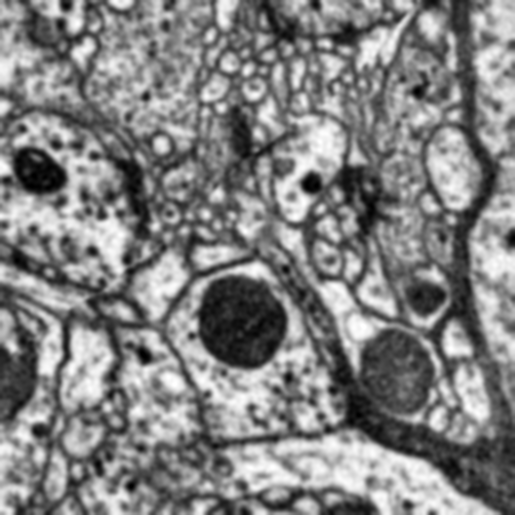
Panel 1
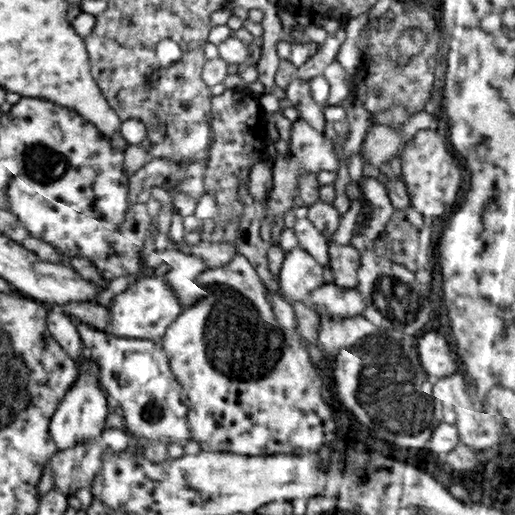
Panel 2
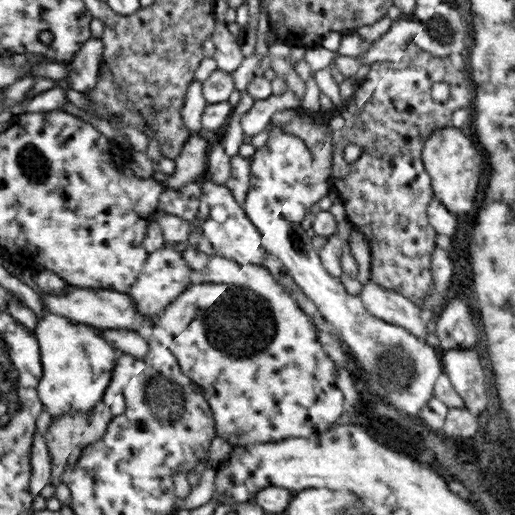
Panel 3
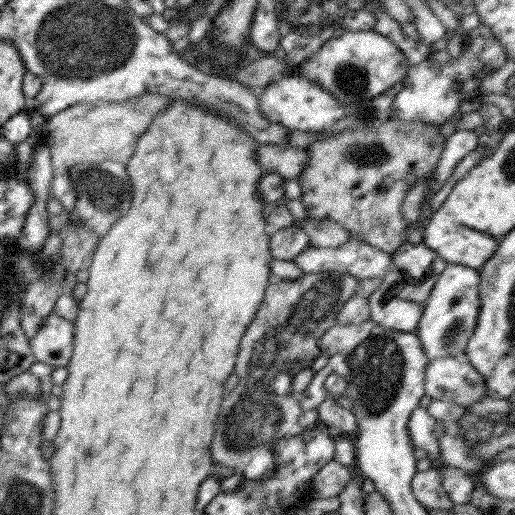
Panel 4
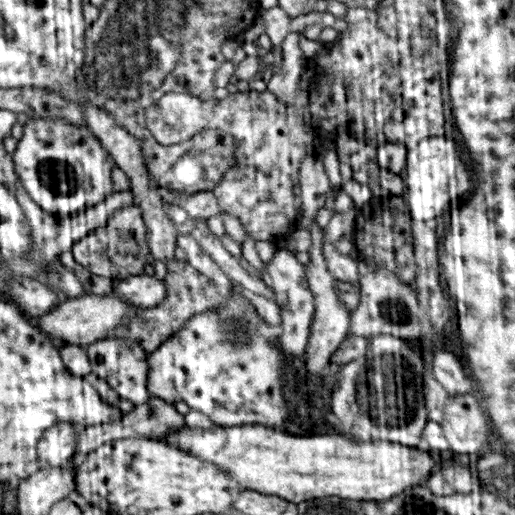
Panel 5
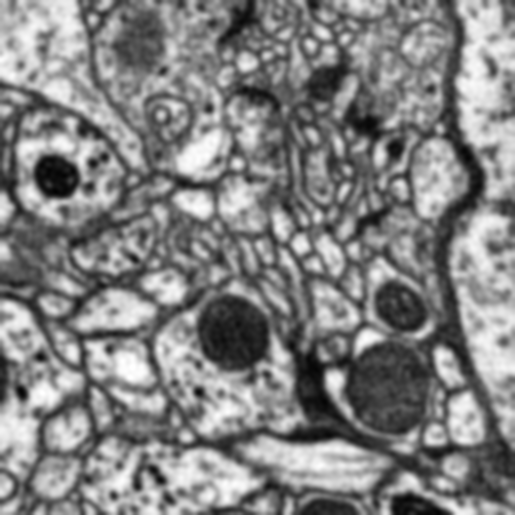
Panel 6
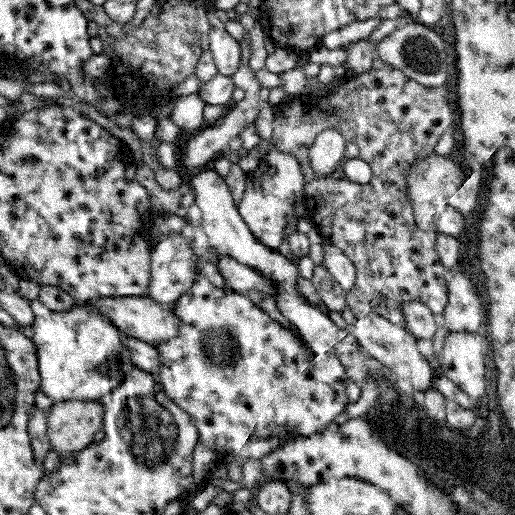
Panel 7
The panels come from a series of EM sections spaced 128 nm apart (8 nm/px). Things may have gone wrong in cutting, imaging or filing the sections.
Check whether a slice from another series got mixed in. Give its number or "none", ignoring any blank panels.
4

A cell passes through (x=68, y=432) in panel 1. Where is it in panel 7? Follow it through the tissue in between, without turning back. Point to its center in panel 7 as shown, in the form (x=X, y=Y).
(x=72, y=426)

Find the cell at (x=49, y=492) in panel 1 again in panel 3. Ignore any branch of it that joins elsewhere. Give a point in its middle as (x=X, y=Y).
(x=43, y=463)

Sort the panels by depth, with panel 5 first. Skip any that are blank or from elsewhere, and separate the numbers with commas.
5, 6, 2, 1, 3, 7

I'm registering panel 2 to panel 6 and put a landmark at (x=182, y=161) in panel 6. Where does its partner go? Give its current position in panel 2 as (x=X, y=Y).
(x=171, y=156)

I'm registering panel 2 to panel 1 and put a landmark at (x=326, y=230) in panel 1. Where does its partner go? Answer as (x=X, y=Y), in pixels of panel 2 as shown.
(x=304, y=235)

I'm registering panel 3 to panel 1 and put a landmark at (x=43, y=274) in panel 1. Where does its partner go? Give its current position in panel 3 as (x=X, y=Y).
(x=45, y=275)

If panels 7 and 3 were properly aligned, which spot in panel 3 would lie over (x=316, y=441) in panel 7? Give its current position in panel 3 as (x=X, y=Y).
(x=314, y=444)

